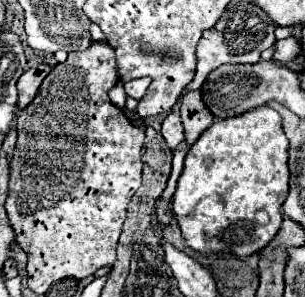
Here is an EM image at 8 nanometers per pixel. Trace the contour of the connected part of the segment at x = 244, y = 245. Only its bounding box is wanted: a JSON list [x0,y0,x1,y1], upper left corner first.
[171,105,289,257]

